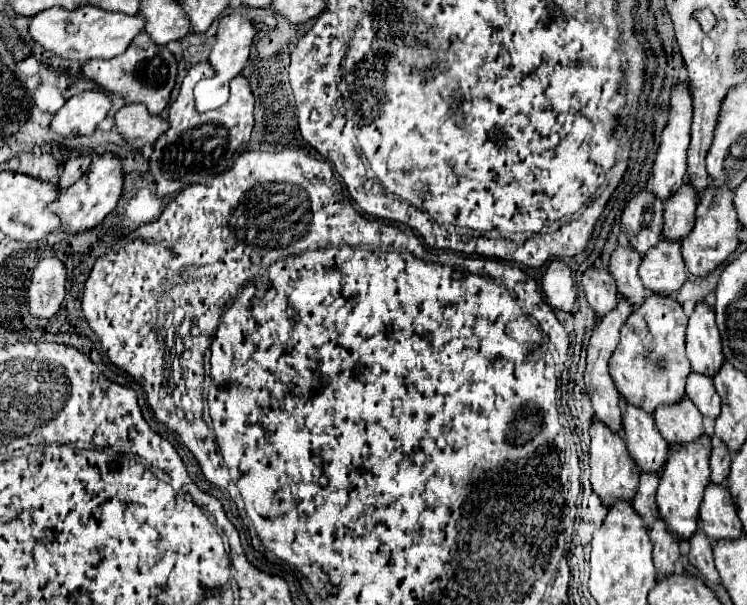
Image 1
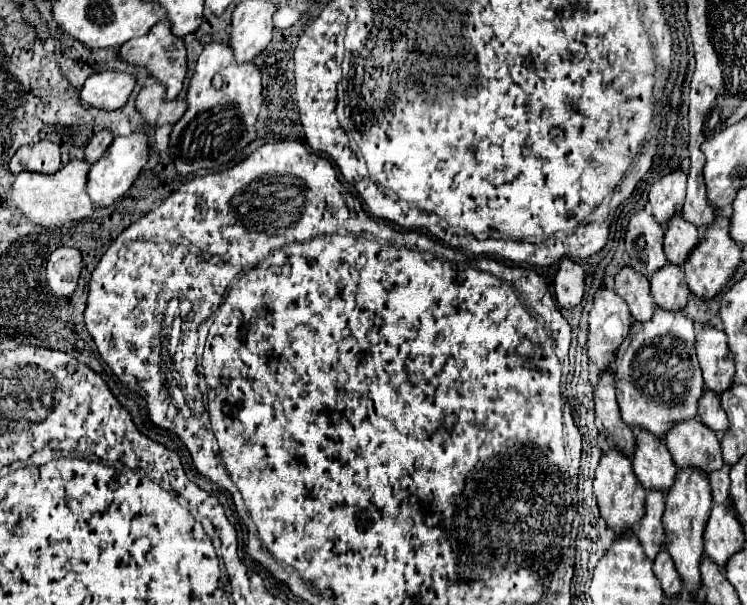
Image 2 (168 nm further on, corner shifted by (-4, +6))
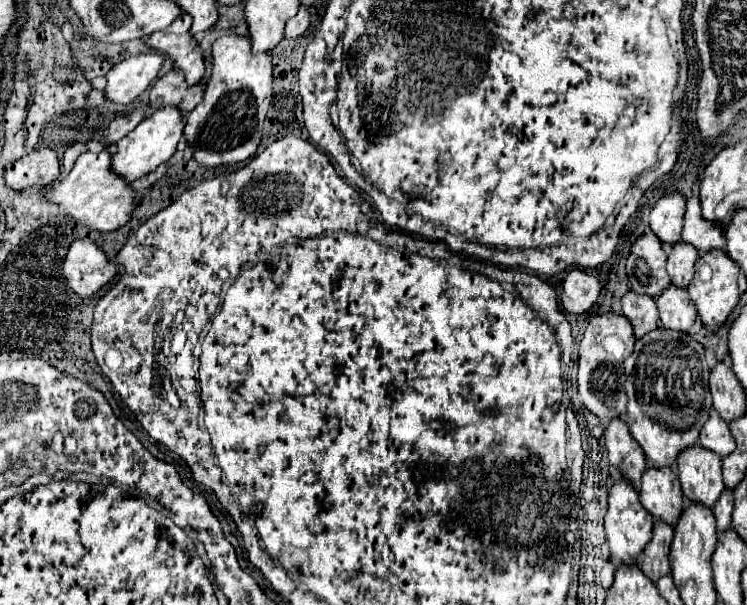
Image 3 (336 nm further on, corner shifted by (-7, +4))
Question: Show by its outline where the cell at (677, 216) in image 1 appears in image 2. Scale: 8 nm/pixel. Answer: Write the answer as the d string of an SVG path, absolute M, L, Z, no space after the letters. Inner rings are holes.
M682 212L674 214L674 218L668 222L664 238L664 254L668 262L682 266L690 250L698 244L698 240L700 240L698 228L692 226L692 222L686 222L686 218L682 218Z

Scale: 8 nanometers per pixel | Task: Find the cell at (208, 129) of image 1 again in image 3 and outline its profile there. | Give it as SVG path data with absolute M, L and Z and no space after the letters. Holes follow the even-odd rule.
M223 36L213 44L213 74L207 82L207 90L203 102L187 114L185 124L185 138L187 144L193 148L193 158L203 168L213 168L221 164L235 164L251 158L261 142L263 120L267 116L269 104L273 98L273 64L271 56L253 54L251 40L247 36Z

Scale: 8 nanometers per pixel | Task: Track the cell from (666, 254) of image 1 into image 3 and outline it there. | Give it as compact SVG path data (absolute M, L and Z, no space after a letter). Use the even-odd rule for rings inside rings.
M669 286L661 296L657 296L657 310L661 318L661 326L669 330L689 332L697 318L695 304L689 300L687 290Z

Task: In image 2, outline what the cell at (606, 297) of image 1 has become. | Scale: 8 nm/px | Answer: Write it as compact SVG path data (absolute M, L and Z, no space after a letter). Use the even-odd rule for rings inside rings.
M600 286L594 294L594 304L590 310L590 330L588 330L588 356L598 366L606 370L614 358L616 348L628 334L630 310L614 290Z

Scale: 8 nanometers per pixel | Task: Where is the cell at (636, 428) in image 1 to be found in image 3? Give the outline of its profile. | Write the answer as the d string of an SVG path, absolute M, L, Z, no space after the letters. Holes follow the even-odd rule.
M647 468L641 478L639 500L653 518L675 526L683 512L683 492L671 468Z

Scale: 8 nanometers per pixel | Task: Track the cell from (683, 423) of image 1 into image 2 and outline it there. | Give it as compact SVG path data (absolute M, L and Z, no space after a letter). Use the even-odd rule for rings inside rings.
M696 418L674 426L664 440L678 468L694 466L704 472L712 472L724 464L718 436L708 426L702 426L702 422Z

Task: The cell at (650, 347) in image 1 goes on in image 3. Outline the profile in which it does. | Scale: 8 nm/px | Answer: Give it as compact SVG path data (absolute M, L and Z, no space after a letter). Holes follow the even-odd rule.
M657 328L637 340L633 354L623 366L629 396L627 426L643 448L651 468L671 468L683 450L697 446L699 432L711 414L705 350L691 334Z

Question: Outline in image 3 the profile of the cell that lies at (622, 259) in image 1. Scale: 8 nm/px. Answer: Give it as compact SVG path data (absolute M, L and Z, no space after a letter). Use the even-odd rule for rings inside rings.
M627 292L621 304L623 304L623 316L631 320L633 334L637 340L645 336L645 332L651 332L651 328L659 326L659 312L651 296L639 296L635 292Z

